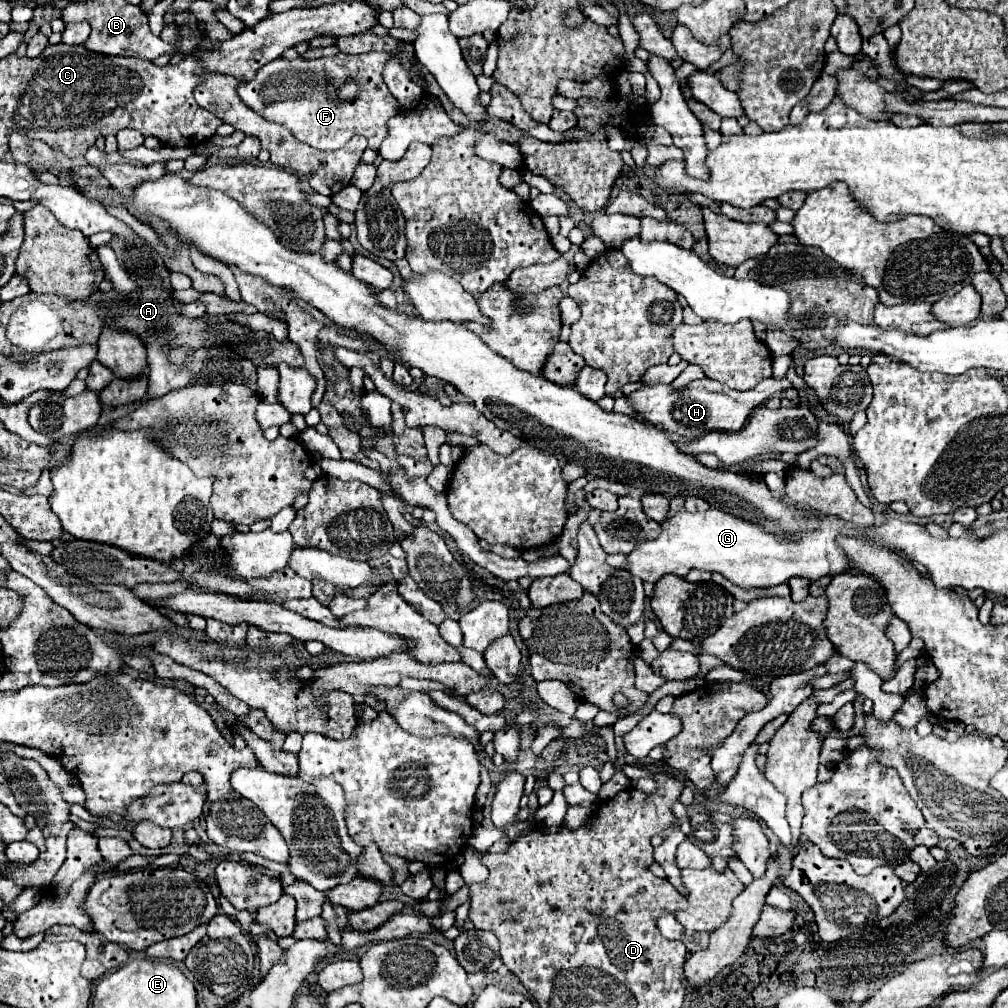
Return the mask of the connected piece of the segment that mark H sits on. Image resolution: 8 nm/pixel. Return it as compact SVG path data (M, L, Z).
M703 378L703 380L691 382L683 390L675 390L671 386L643 386L637 392L633 392L627 400L643 420L661 426L669 434L677 434L681 438L693 440L715 430L727 430L727 432L741 430L749 414L753 412L753 408L773 398L777 392L783 392L789 388L795 388L795 386L787 378L781 378L781 380L765 378L755 388L739 392L739 390L731 390L727 384Z

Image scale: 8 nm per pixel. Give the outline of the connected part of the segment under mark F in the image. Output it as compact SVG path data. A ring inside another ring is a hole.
M369 52L363 56L335 54L327 58L305 60L301 56L285 60L283 56L259 68L251 82L241 82L237 92L241 100L269 122L283 124L289 132L319 150L341 148L347 140L361 134L367 138L369 148L379 152L387 136L387 120L401 112L401 104L383 82L383 68L395 56L393 52ZM295 78L295 88L287 86ZM289 80L289 82L285 82ZM345 82L355 82L359 92L351 100L341 100L339 88Z

